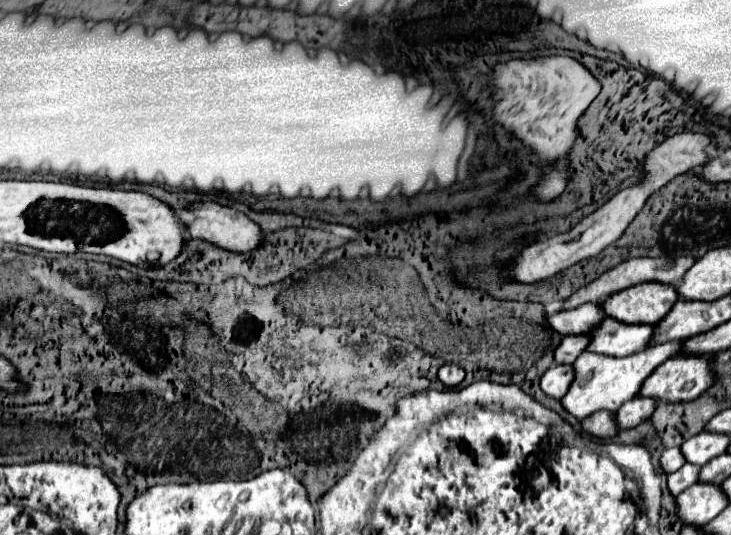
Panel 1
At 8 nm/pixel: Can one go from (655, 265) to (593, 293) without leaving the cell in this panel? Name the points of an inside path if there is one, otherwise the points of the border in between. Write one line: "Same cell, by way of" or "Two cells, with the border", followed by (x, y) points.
Same cell, by way of (623, 274)

